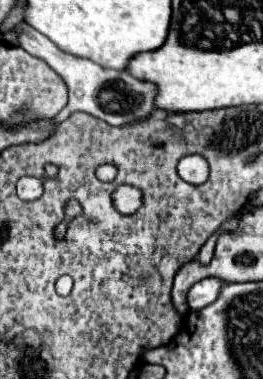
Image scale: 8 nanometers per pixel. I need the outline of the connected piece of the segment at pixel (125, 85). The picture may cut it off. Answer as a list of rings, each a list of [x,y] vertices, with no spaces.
[[[26,22],[18,24],[16,28],[20,32],[20,46],[26,48],[26,52],[30,52],[32,56],[42,58],[50,68],[54,68],[62,76],[62,80],[68,86],[70,100],[68,100],[66,108],[52,119],[54,124],[66,120],[72,112],[80,110],[80,112],[88,112],[88,114],[92,114],[112,126],[126,126],[126,124],[146,120],[156,110],[156,106],[154,106],[154,100],[158,94],[156,84],[146,82],[146,80],[138,80],[128,72],[100,68],[100,64],[92,64],[92,60],[84,60],[80,56],[72,56],[68,52],[62,52],[60,48],[56,48],[56,44],[52,44],[52,40],[48,40],[44,34],[36,32]]]

